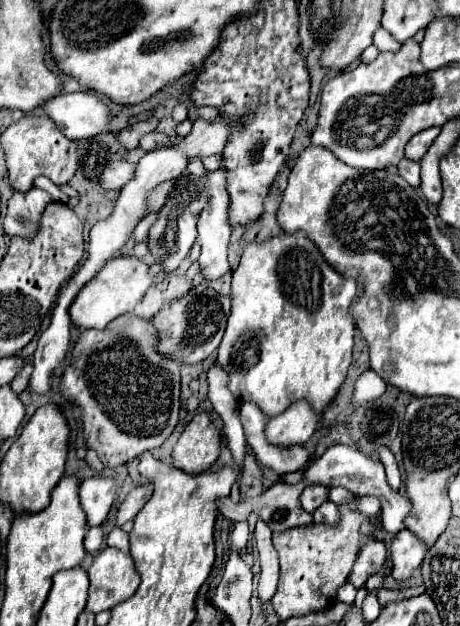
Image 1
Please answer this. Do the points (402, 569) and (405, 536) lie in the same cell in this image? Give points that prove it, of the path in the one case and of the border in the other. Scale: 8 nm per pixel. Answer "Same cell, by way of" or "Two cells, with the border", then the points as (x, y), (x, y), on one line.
Same cell, by way of (400, 557)

